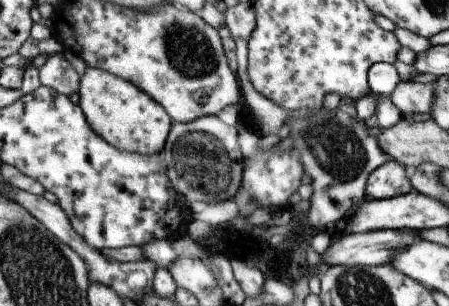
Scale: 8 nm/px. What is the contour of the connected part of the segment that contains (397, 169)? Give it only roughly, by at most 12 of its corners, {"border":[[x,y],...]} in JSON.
{"border":[[392,159],[370,172],[365,198],[407,194],[410,169]]}

